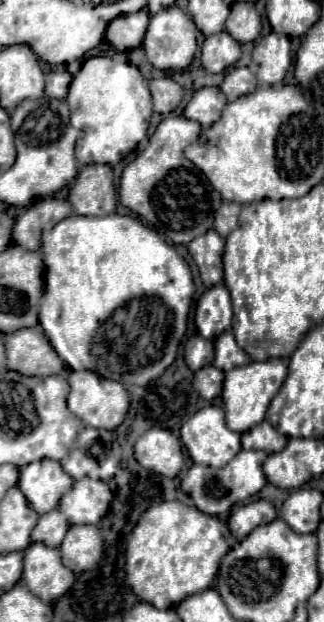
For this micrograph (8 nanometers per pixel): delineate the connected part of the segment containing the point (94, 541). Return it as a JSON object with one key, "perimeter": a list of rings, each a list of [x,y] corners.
{"perimeter":[[[71,525],[65,541],[59,547],[63,565],[73,569],[73,573],[83,573],[93,569],[103,553],[103,539],[97,525]]]}

